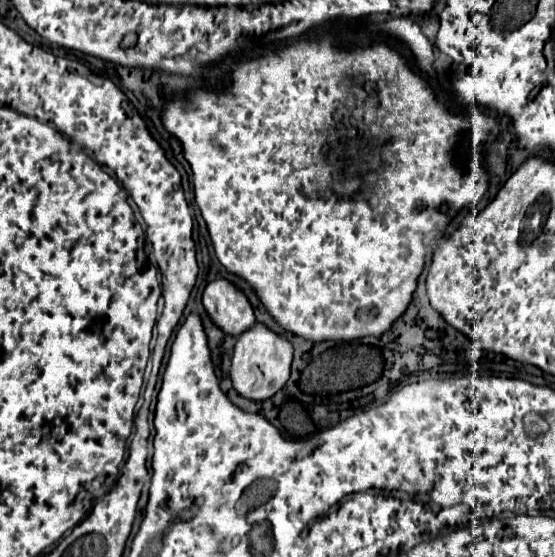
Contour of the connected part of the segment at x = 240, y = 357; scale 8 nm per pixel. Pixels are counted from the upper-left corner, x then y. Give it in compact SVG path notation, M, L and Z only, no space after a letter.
M256 323L236 341L232 365L230 365L232 387L236 389L238 395L242 395L244 399L250 399L250 401L270 399L288 381L290 363L292 363L292 345L286 341L286 337L280 337L280 335L268 331L264 325Z

